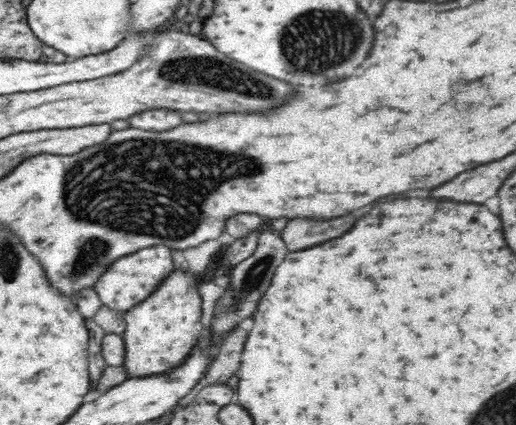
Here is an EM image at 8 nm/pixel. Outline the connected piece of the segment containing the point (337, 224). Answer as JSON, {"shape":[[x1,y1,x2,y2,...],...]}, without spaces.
{"shape":[[347,213,343,217,327,219,327,221,311,221,311,219,291,219,282,230,283,241,289,252,302,251,307,247,325,243,329,239,337,239,347,233,359,217,355,213]]}

